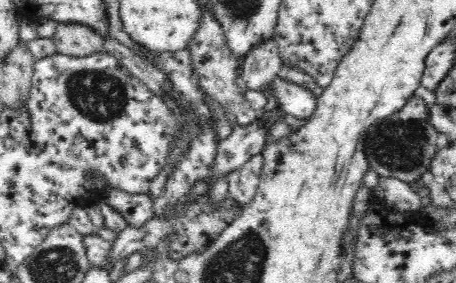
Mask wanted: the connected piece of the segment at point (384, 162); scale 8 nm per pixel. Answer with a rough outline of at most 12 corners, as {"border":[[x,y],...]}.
{"border":[[422,92],[380,120],[365,143],[371,174],[412,183],[438,134]]}

